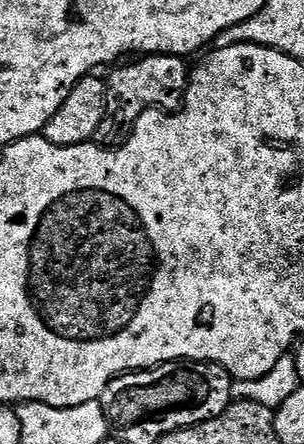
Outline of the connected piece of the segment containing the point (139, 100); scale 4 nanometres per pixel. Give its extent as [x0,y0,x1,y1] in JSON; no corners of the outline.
[94,55,192,149]

